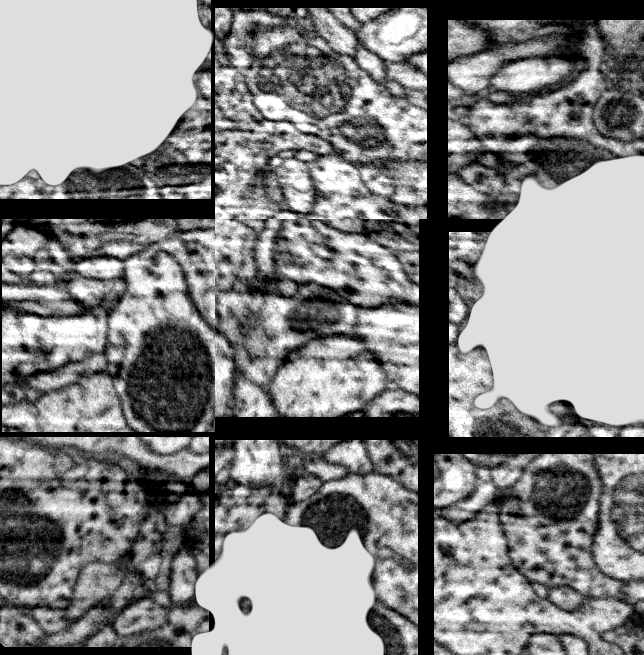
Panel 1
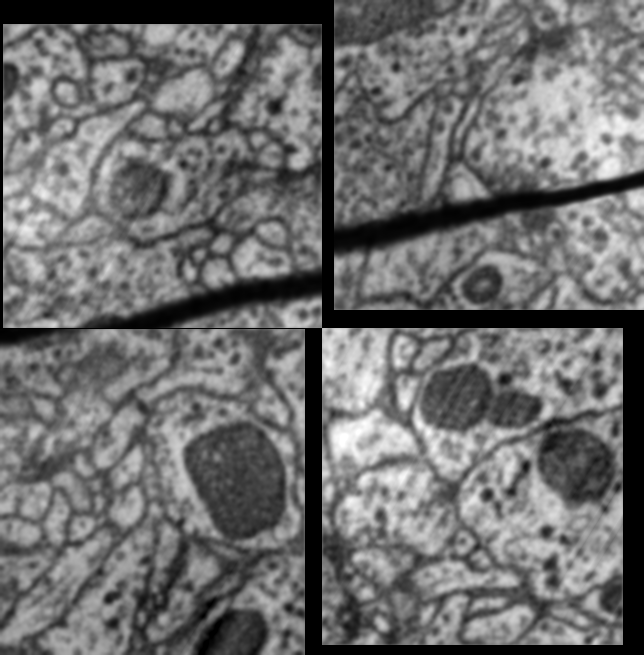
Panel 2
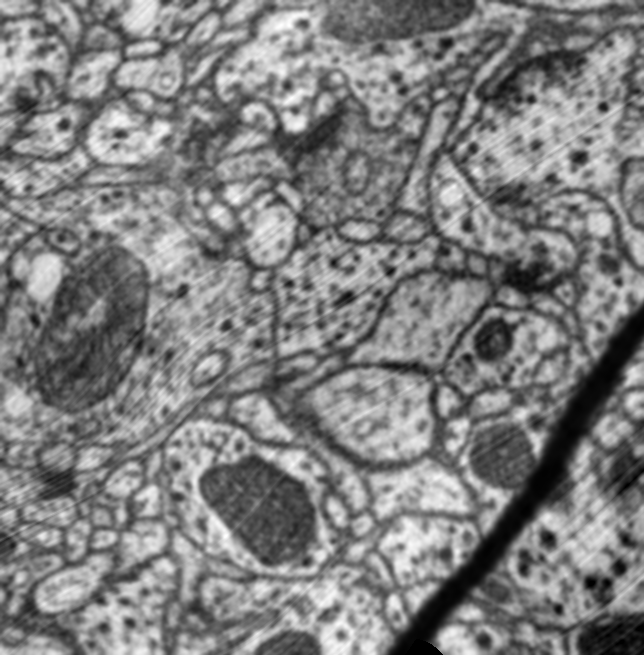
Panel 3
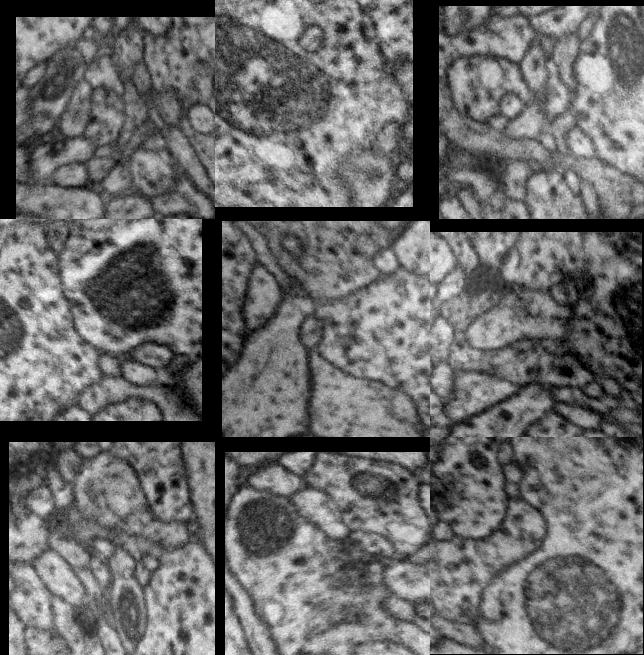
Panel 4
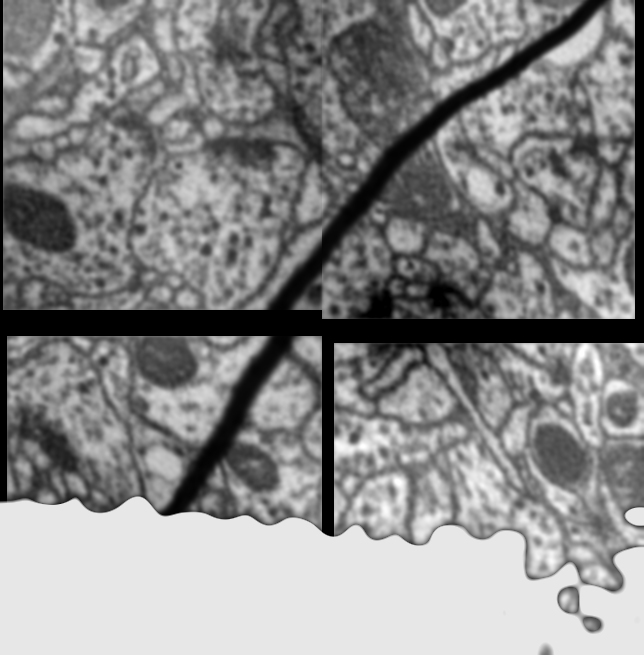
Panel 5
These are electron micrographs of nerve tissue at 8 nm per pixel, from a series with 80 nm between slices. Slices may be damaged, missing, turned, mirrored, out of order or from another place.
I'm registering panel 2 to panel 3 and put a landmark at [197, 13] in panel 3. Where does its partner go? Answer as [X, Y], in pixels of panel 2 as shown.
[219, 47]

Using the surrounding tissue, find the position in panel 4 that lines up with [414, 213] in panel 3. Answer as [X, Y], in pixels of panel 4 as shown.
[471, 397]

